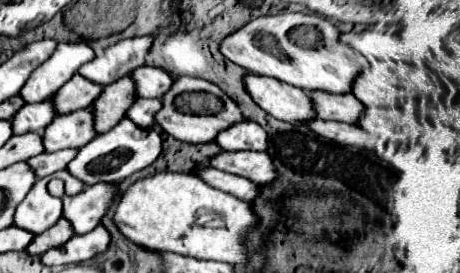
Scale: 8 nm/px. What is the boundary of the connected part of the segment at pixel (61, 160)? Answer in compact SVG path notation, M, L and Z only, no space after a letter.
M63 149L55 153L41 153L37 157L27 159L27 165L35 171L35 177L47 177L55 171L61 171L67 167L67 163L77 155L77 149Z

